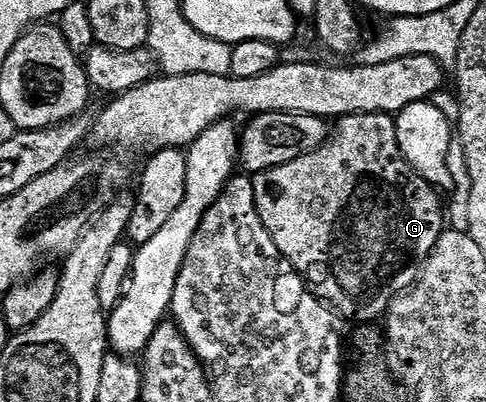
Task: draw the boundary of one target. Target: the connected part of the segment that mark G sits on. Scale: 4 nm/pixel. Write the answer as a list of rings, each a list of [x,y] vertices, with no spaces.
[[[361,113],[360,115],[343,115],[334,124],[333,130],[330,132],[329,138],[326,143],[317,148],[313,153],[305,153],[301,157],[297,157],[297,161],[289,161],[285,165],[277,165],[273,169],[268,171],[258,172],[254,176],[253,182],[255,184],[255,204],[257,205],[257,213],[261,217],[261,221],[265,225],[265,229],[269,233],[269,237],[273,237],[273,245],[277,245],[277,249],[280,251],[287,261],[293,265],[293,269],[299,272],[299,276],[303,278],[303,282],[307,284],[307,290],[310,294],[314,295],[316,299],[320,299],[323,303],[326,303],[331,308],[332,312],[338,313],[343,316],[344,320],[354,322],[359,325],[371,325],[376,321],[382,320],[386,316],[387,308],[391,306],[392,301],[397,298],[398,295],[402,295],[405,291],[410,291],[414,287],[415,283],[419,279],[419,272],[423,269],[423,262],[429,257],[429,253],[433,253],[433,249],[437,245],[437,241],[443,236],[445,230],[445,203],[438,199],[440,196],[436,194],[433,188],[430,187],[418,173],[415,172],[411,166],[404,161],[403,154],[401,153],[401,145],[397,145],[397,129],[395,128],[395,120],[392,116],[382,115],[381,113]]]

